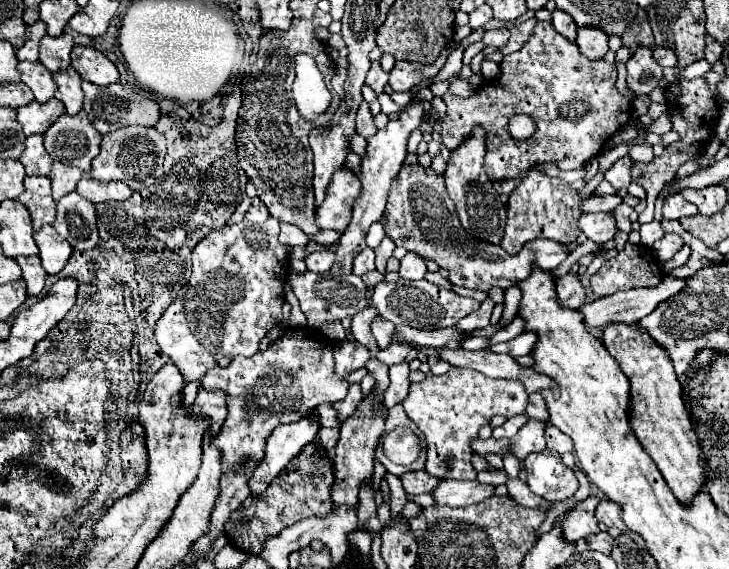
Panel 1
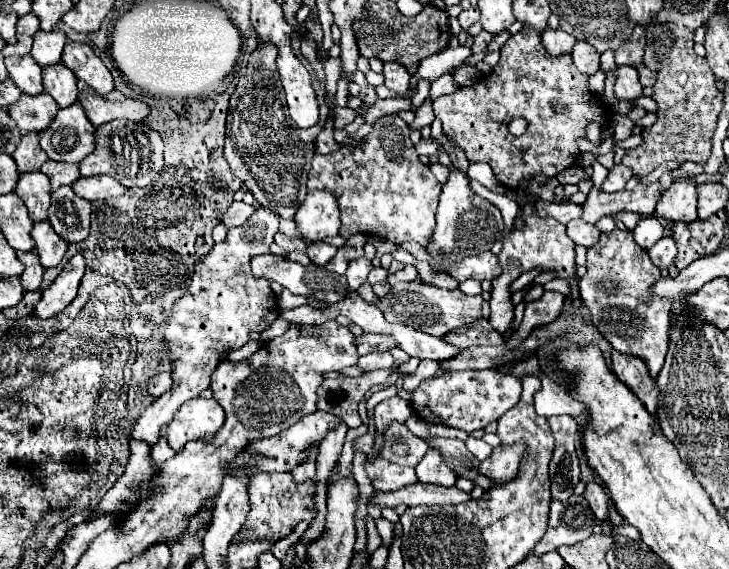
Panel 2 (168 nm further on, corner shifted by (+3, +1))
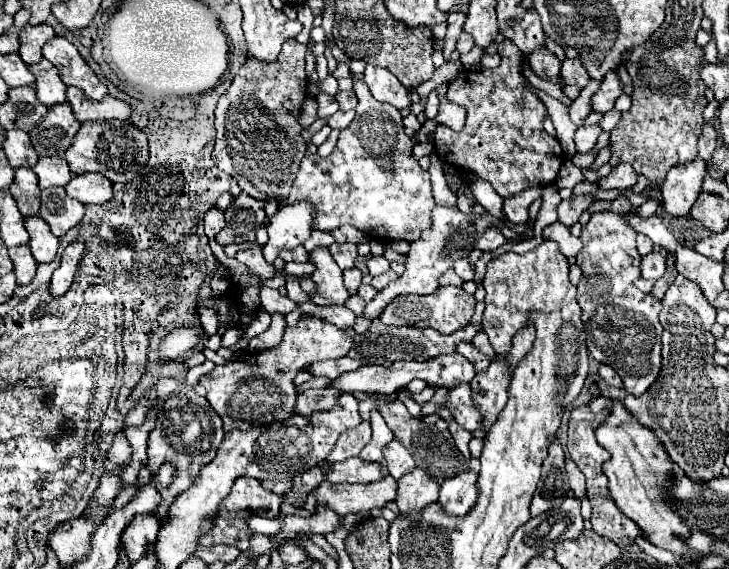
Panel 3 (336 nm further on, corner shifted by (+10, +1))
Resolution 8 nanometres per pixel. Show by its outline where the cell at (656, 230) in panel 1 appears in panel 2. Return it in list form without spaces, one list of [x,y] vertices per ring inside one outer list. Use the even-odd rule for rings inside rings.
[[[655,216],[641,218],[639,224],[637,224],[637,228],[633,230],[635,242],[637,242],[641,248],[645,248],[645,250],[649,250],[663,234],[665,234],[665,230],[663,230],[661,222],[659,222]]]

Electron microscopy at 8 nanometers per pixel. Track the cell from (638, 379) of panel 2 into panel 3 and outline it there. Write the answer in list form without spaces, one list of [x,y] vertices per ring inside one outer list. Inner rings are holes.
[[[600,366],[600,376],[604,378],[604,382],[606,382],[606,384],[616,386],[616,388],[622,388],[622,380],[620,380],[620,376],[618,376],[618,374],[616,374],[612,368]]]

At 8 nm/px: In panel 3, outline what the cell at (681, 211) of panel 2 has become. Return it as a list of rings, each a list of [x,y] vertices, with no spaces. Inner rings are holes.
[[[696,156],[692,162],[670,168],[662,184],[664,210],[670,216],[688,216],[692,204],[702,192],[702,180],[706,176],[706,162]]]

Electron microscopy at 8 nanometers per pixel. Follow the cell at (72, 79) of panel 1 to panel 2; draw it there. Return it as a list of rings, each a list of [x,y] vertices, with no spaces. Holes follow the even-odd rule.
[[[65,64],[45,66],[43,68],[43,88],[51,94],[59,108],[67,108],[77,102],[77,78]]]

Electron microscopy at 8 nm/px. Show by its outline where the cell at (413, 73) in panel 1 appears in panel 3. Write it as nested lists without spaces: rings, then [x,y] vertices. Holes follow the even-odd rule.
[[[366,66],[364,72],[362,72],[362,80],[370,88],[372,96],[378,102],[388,102],[398,110],[408,108],[412,104],[410,90],[402,88],[402,84],[398,84],[394,74],[390,70],[386,70],[386,68]]]

